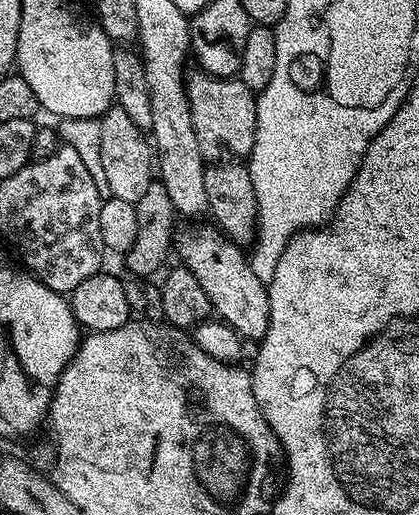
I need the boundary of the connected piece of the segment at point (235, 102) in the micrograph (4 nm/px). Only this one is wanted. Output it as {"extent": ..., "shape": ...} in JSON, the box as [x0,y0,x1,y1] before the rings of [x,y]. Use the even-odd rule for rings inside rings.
{"extent":[187,71,257,163],"shape":[[[196,71],[187,78],[188,102],[194,119],[194,135],[198,135],[198,147],[205,162],[220,163],[228,159],[247,159],[252,155],[256,142],[256,99],[257,94],[246,83],[230,77],[213,77],[211,73]]]}

